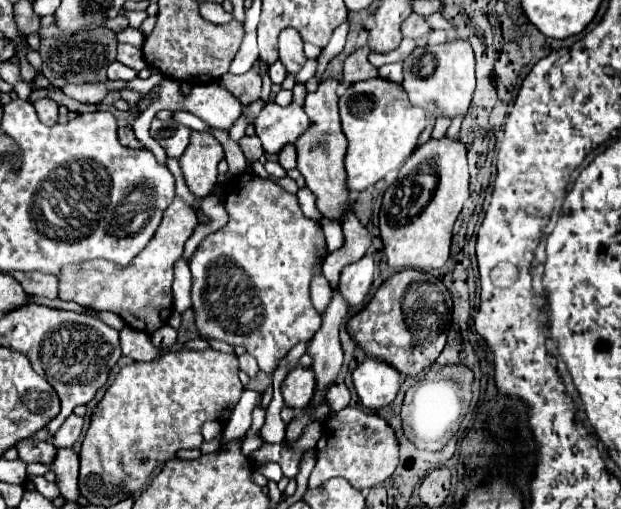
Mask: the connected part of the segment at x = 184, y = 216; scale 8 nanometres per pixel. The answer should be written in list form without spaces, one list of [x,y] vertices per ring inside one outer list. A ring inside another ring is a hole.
[[[179,196],[173,198],[165,210],[163,222],[159,224],[153,240],[143,252],[133,258],[133,264],[121,268],[105,260],[93,260],[93,264],[81,264],[81,268],[65,268],[59,276],[59,300],[71,300],[85,308],[109,310],[123,318],[135,330],[153,332],[163,326],[173,308],[173,264],[183,254],[183,246],[197,226],[197,216]]]

